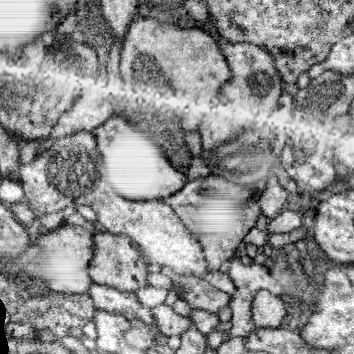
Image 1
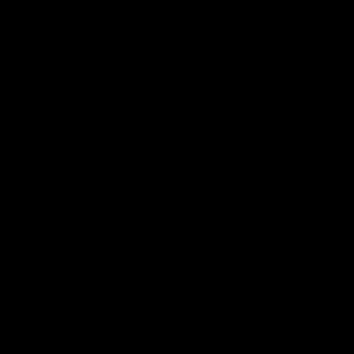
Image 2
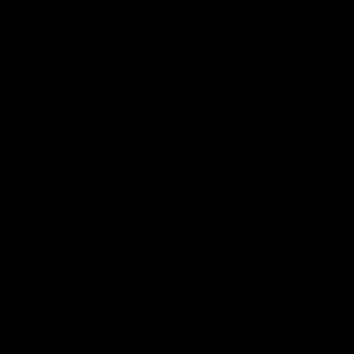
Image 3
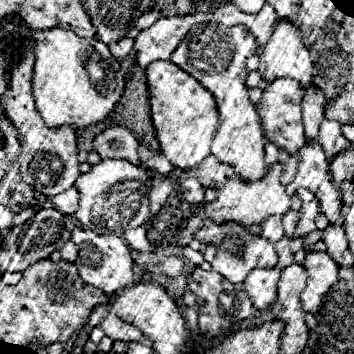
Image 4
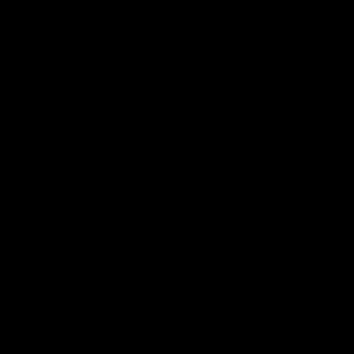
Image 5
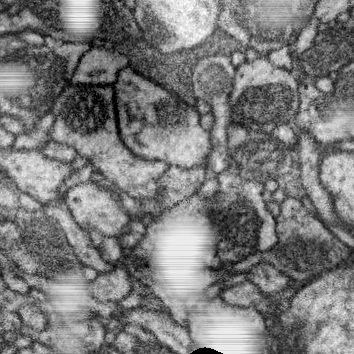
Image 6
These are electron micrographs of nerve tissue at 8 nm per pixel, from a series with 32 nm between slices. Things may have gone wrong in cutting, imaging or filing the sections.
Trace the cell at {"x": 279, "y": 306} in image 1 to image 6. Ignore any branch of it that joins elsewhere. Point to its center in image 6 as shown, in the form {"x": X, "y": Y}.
{"x": 268, "y": 281}

